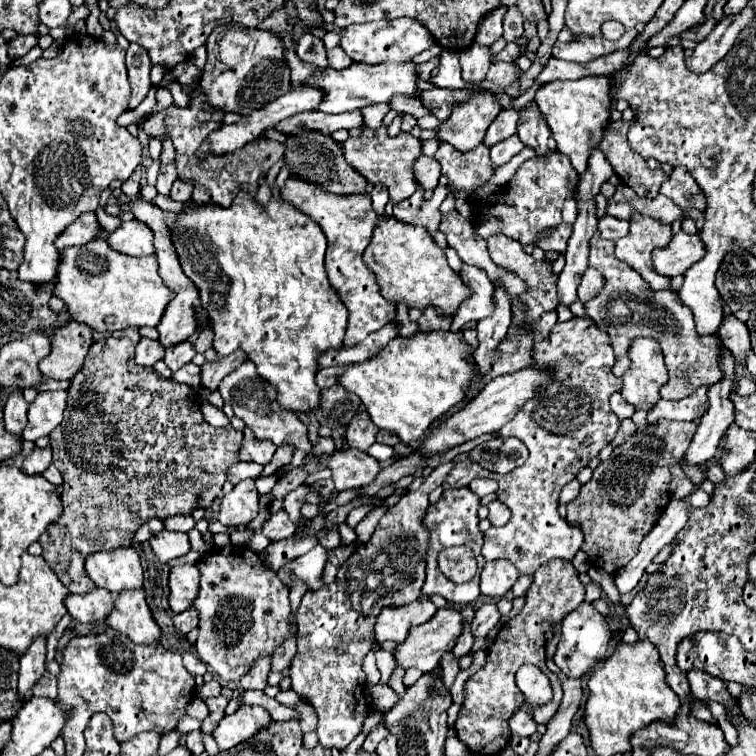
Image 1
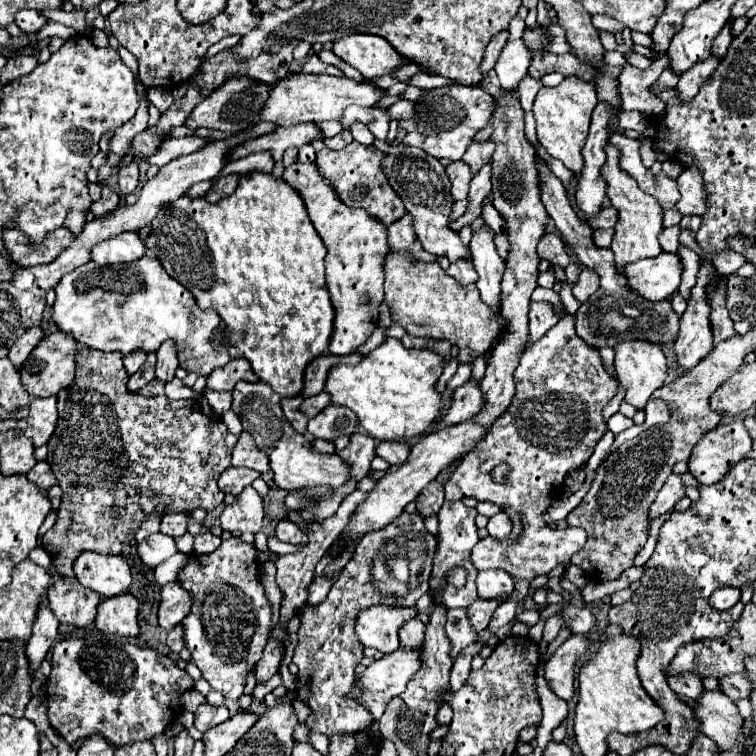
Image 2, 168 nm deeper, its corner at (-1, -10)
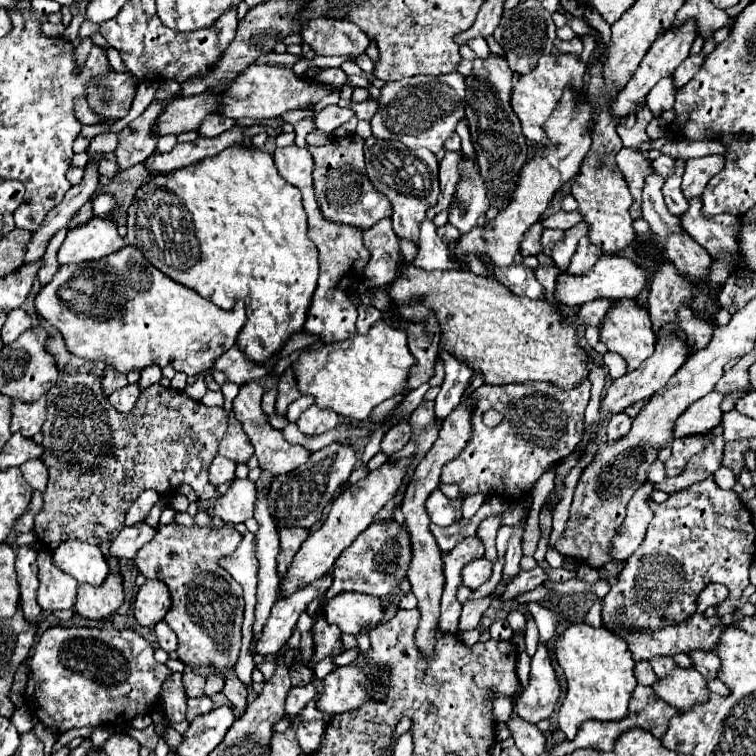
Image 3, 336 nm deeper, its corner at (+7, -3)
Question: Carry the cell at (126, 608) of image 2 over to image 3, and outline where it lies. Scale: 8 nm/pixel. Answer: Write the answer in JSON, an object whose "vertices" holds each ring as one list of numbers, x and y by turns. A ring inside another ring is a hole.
{"vertices":[[109,575,101,587,79,585,75,611,85,619,109,619,123,603,123,585,119,575]]}

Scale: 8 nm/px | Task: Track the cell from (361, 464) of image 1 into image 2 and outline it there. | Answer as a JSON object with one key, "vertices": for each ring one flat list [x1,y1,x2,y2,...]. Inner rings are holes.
{"vertices":[[239,382,233,390,233,406,235,414,241,418,243,430,255,438,259,450,263,450,269,458,269,466,273,470,273,480,278,488,297,490,305,486,323,486,329,484,333,488,343,486,349,480,351,468,337,454,323,454,305,440,303,434,295,432,281,410,281,396,265,386,265,382]]}

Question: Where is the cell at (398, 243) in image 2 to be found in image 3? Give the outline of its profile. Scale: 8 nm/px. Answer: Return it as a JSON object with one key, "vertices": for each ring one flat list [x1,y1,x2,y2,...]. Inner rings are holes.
{"vertices":[[385,217,371,229,363,231,365,247,371,251,369,267,365,269,367,287,385,287,397,277,401,265,401,247,399,237,391,227,391,219]]}

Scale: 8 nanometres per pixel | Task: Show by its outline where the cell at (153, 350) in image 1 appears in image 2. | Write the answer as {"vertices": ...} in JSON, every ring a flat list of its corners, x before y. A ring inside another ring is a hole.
{"vertices":[[145,368,145,370,139,370,139,372,135,372,131,378,129,378,129,382,127,382,127,390,129,392,137,392,137,390,141,390,143,386,147,386,155,376,153,376,153,370,155,368]]}

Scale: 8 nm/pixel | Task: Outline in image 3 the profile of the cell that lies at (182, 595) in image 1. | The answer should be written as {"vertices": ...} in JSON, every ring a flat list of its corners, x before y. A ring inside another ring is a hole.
{"vertices":[[159,579,145,581,135,597,135,619,139,625,153,627,155,623,163,621,171,607,169,589]]}

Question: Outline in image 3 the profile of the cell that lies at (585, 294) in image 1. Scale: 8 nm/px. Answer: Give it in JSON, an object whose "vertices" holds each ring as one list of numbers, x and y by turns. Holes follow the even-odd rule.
{"vertices":[[587,237,581,239,579,247,577,247,577,251,575,251,575,255,573,255,571,263,569,263,567,273,571,273,571,275,585,275,585,273,589,273,589,269,593,267,593,263,599,259,601,253,603,251,599,247,595,247]]}

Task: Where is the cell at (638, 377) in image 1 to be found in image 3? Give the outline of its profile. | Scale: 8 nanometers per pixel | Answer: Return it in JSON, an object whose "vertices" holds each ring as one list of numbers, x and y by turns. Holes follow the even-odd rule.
{"vertices":[[635,299,617,301,613,305,613,311,609,311,609,315,605,317,605,325,601,329,601,341,607,345,611,353,619,353,627,361,627,373,635,371,647,357,653,355,655,349,655,333,647,309]]}

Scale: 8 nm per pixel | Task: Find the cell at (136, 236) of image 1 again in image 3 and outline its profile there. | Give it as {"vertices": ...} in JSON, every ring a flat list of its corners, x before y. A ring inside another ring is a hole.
{"vertices":[[91,219,89,223,69,229,57,259,65,263,85,263,95,261,123,249,127,243,117,233,117,225,109,219]]}

